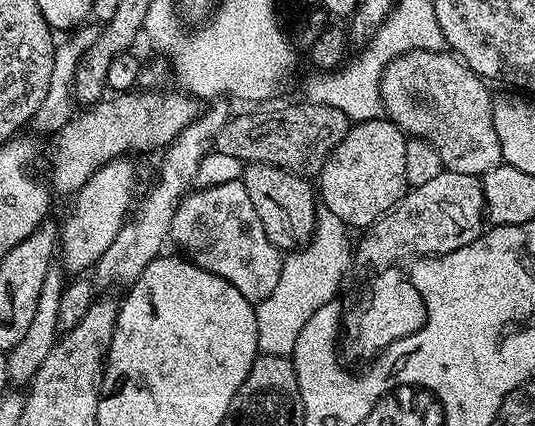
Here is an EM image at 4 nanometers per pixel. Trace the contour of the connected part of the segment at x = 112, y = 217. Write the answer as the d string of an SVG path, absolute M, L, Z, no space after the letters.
M133 160L108 162L90 176L84 187L73 194L74 207L60 231L60 264L67 274L82 275L93 270L100 255L112 247L112 239L120 235L131 212L130 204L134 201L134 165L130 161Z

